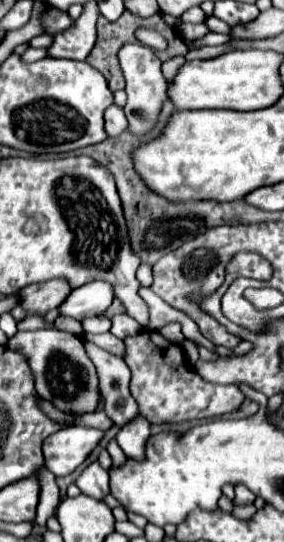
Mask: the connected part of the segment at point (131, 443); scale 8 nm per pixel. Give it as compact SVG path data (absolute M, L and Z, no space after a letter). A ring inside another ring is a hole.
M136 415L130 423L126 423L118 433L118 445L126 453L126 457L142 459L144 445L150 437L150 423L144 415Z

